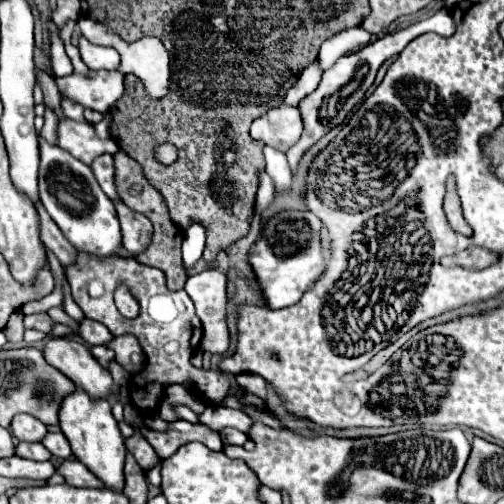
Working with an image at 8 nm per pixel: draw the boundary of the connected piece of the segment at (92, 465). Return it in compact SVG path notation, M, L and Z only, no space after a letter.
M76 387L60 403L58 417L60 417L60 429L66 435L76 459L82 461L106 487L120 491L124 487L126 445L118 429L118 423L110 411L110 403L104 399L92 399L86 391Z

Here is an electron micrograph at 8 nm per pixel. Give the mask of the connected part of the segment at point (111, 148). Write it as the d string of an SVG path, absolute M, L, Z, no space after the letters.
M64 117L56 129L58 145L80 159L82 163L90 165L102 153L116 153L118 145L112 139L100 139L94 131L94 125L88 121L72 121Z

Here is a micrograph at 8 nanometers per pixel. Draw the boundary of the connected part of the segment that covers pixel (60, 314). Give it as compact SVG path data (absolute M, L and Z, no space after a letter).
M62 306L51 308L48 311L48 315L50 315L50 317L54 319L54 321L65 324L75 332L78 332L78 323L66 314Z

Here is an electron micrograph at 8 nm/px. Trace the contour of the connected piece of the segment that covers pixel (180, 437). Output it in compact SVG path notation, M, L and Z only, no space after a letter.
M170 423L170 427L166 431L150 431L146 425L140 427L140 435L156 449L158 457L168 459L170 455L174 455L178 451L178 447L198 441L204 443L208 449L220 451L222 449L222 441L220 435L214 433L208 427L200 427L200 425L190 425L190 423Z

